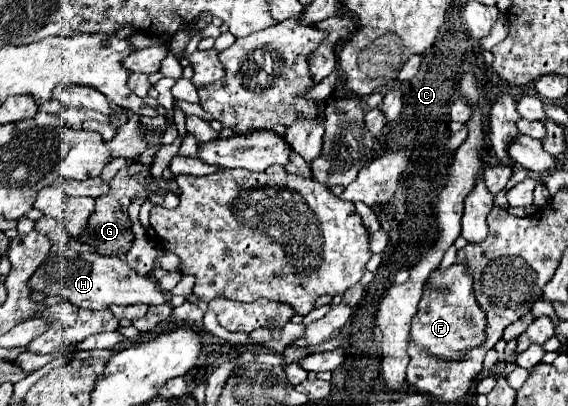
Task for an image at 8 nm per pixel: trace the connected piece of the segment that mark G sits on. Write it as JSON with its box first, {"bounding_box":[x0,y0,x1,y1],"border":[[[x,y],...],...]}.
{"bounding_box":[78,193,134,257],"border":[[[106,193],[96,197],[96,211],[78,235],[80,243],[88,243],[102,257],[124,257],[132,247],[134,233],[128,217],[130,197],[122,193]]]}

